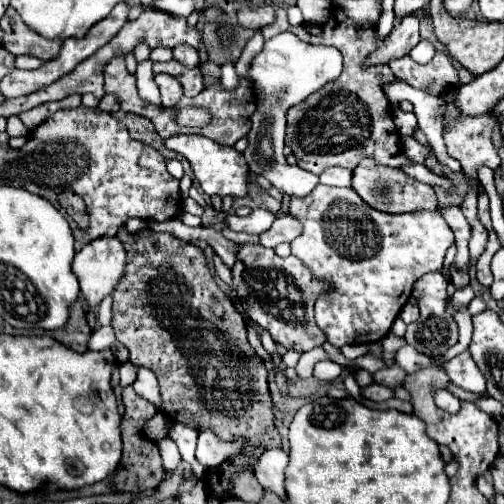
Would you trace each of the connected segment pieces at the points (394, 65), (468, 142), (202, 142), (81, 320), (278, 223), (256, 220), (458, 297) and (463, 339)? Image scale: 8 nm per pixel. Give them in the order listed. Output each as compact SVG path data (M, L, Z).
M437 52L429 64L417 64L409 54L389 62L389 68L395 76L401 76L411 86L421 88L433 96L441 96L443 90L453 88L459 82L459 72L451 60Z
M485 114L483 118L449 118L445 116L445 144L447 144L447 154L455 160L461 162L461 168L463 168L463 174L467 176L467 196L463 200L463 214L465 218L469 220L471 228L473 228L473 236L469 240L469 252L471 252L471 260L477 262L479 256L483 254L485 246L487 246L487 238L489 238L489 232L483 228L483 224L479 222L479 214L477 214L477 196L479 196L479 178L477 178L477 168L479 166L489 166L489 164L501 164L495 148L493 148L493 140L491 140L491 134L495 130L495 126L501 126L501 120L495 116L495 114Z
M177 134L165 138L165 148L185 156L193 168L193 174L203 188L205 194L217 194L217 196L245 196L247 194L247 180L249 180L249 170L247 162L241 152L237 152L231 146L221 146L219 142L199 136L199 134Z
M79 302L73 306L71 310L71 318L67 322L67 326L63 330L57 330L51 334L53 338L57 338L61 344L71 346L77 352L85 352L87 350L87 340L91 336L91 328L87 326L85 320L85 312L81 310Z
M281 216L273 222L273 226L263 232L259 238L261 238L261 244L267 246L267 248L275 248L277 244L281 242L291 242L293 238L297 238L301 234L301 226L299 222L295 222L295 218L291 216Z
M255 208L249 216L237 216L237 214L227 214L225 222L231 230L235 232L245 232L245 234L261 234L271 226L275 220L275 214L271 214L265 208Z
M467 284L467 286L463 286L463 288L459 288L459 290L455 290L455 294L451 296L451 300L453 300L453 304L457 304L457 306L465 306L465 304L469 304L469 300L475 296L475 292L473 292L473 288Z
M461 310L455 314L455 322L459 324L459 342L451 350L447 350L445 358L451 358L451 356L467 350L469 340L471 340L471 314L467 310Z

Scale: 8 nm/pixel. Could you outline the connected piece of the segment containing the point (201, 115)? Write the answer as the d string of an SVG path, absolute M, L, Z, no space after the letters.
M187 106L177 113L176 122L180 126L199 127L207 126L211 120L211 115L205 108Z

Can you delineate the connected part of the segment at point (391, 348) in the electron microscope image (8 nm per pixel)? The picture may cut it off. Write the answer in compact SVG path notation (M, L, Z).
M389 332L383 338L383 348L385 348L385 364L393 364L393 354L397 348L401 348L403 344L407 344L401 336L395 336L393 332Z

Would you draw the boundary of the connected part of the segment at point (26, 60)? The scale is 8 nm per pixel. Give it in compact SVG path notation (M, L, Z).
M19 55L15 58L15 66L17 68L23 68L23 70L33 70L33 68L37 68L39 64L43 64L43 60L39 60L31 55Z

